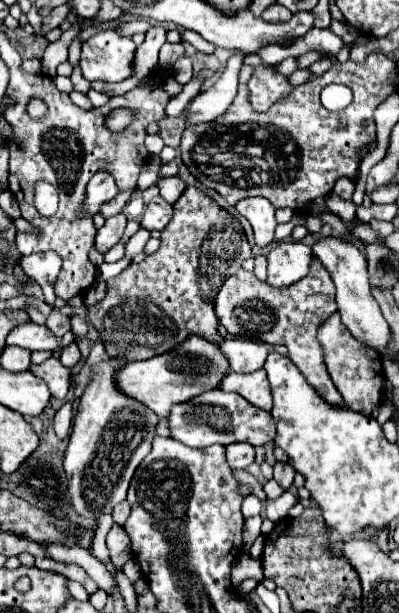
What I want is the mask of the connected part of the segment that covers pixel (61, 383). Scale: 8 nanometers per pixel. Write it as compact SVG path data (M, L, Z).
M49 357L47 361L43 361L39 365L31 365L29 371L47 383L47 387L55 399L65 399L67 389L69 389L69 369L63 367L59 359Z

